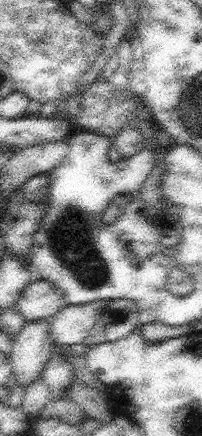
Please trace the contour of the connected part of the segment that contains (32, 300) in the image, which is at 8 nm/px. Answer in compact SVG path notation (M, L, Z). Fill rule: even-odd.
M37 276L22 290L20 300L17 302L18 310L26 321L50 319L69 304L66 294L62 294L60 288Z

